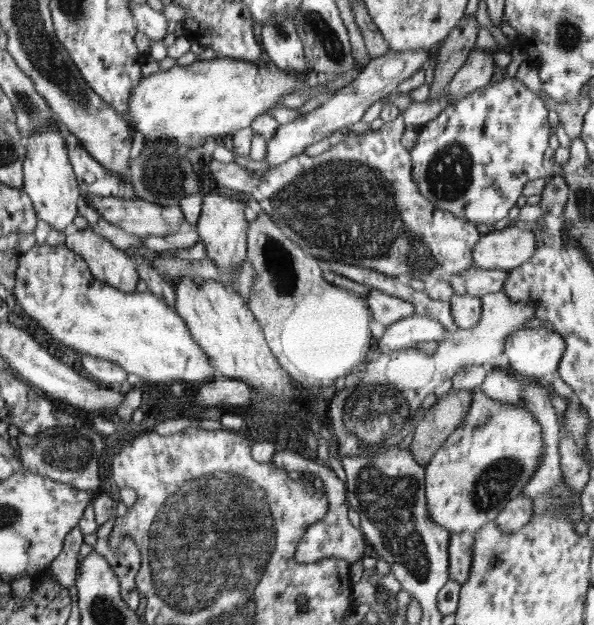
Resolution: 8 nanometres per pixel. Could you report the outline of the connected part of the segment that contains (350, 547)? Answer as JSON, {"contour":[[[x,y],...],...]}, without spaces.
{"contour":[[[276,449],[271,461],[274,465],[279,466],[280,469],[288,470],[289,472],[314,473],[317,476],[318,483],[330,499],[330,511],[322,520],[312,524],[307,529],[306,535],[302,538],[302,542],[300,542],[296,550],[295,561],[300,564],[308,564],[325,558],[340,557],[340,559],[353,564],[363,559],[368,543],[361,530],[354,527],[350,519],[348,519],[350,507],[346,499],[345,482],[336,476],[334,470],[328,468],[325,463],[317,459],[312,460],[312,458],[307,458],[286,449]]]}

